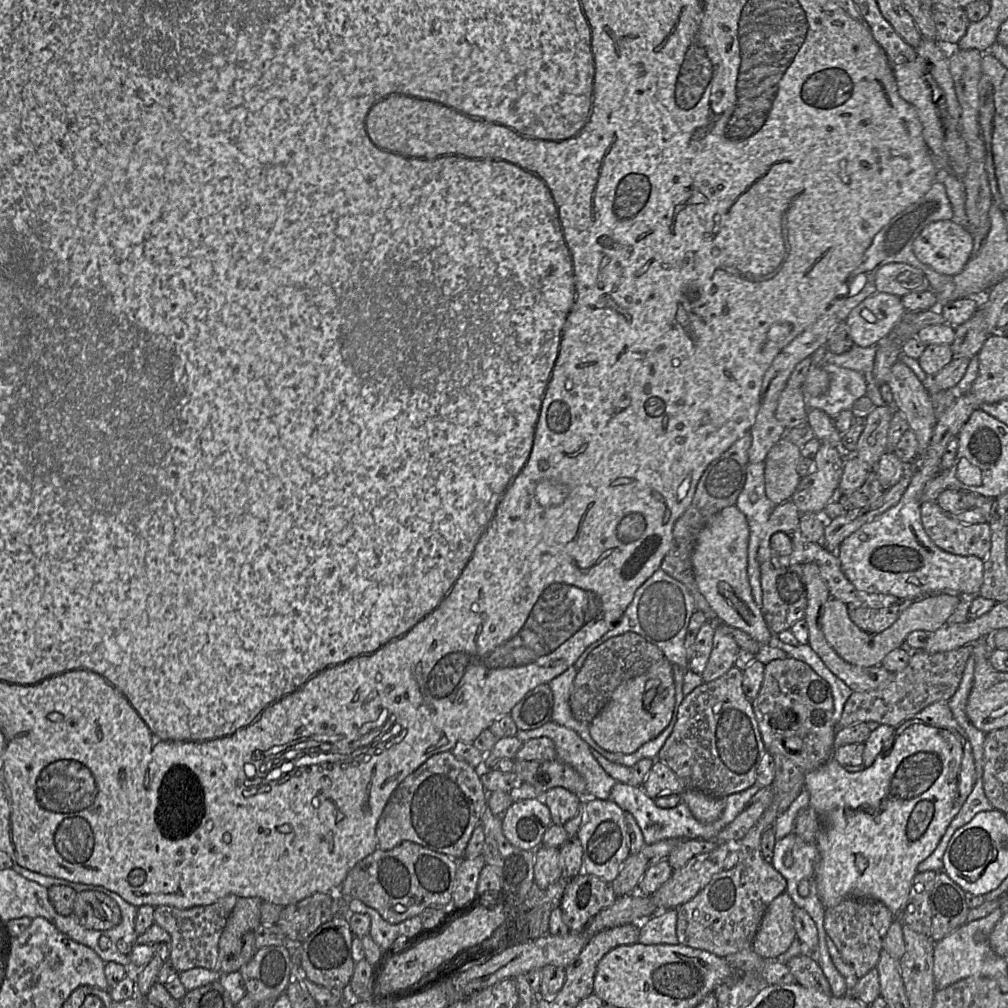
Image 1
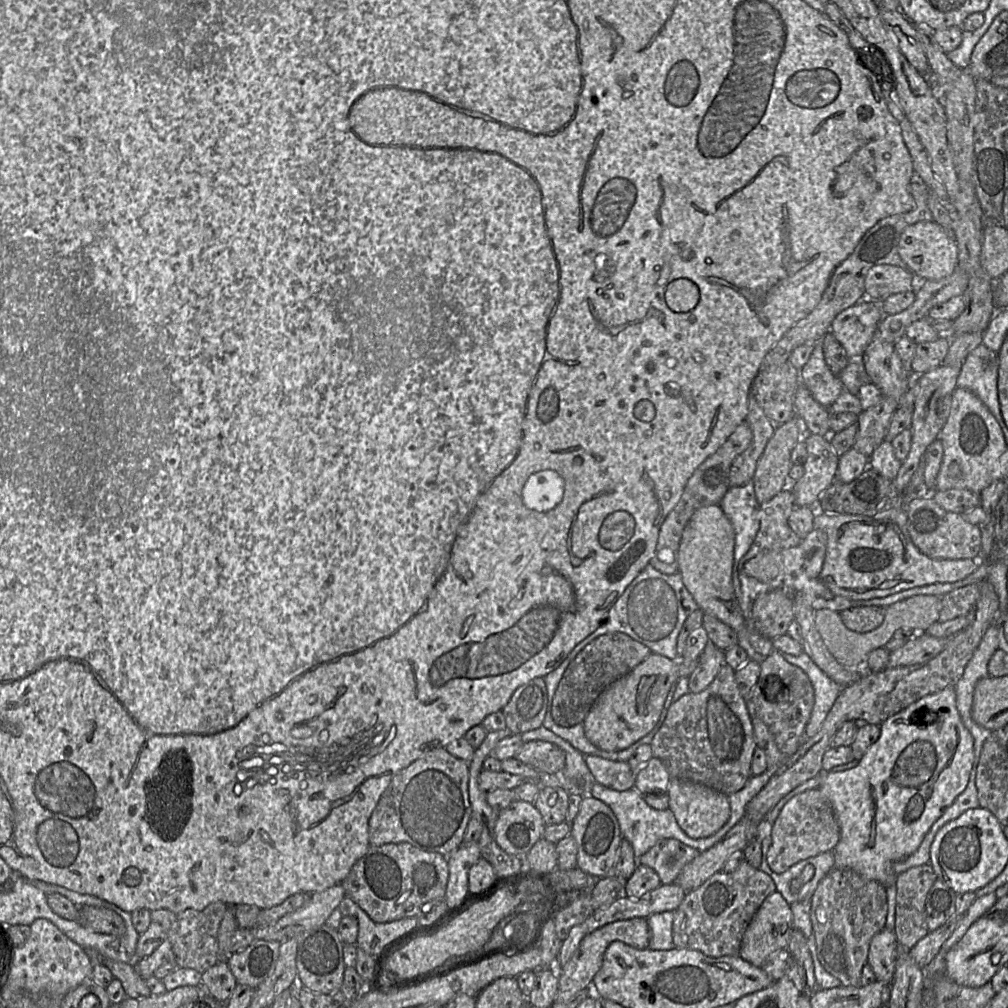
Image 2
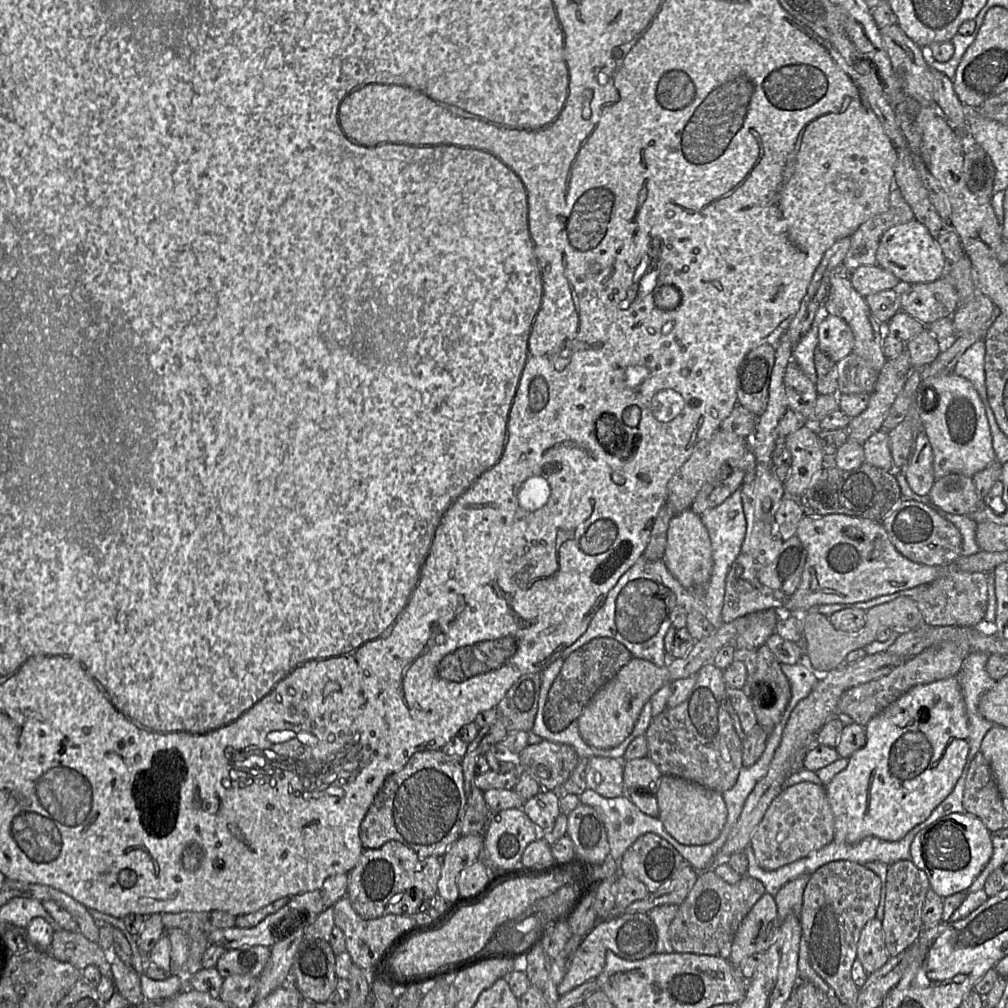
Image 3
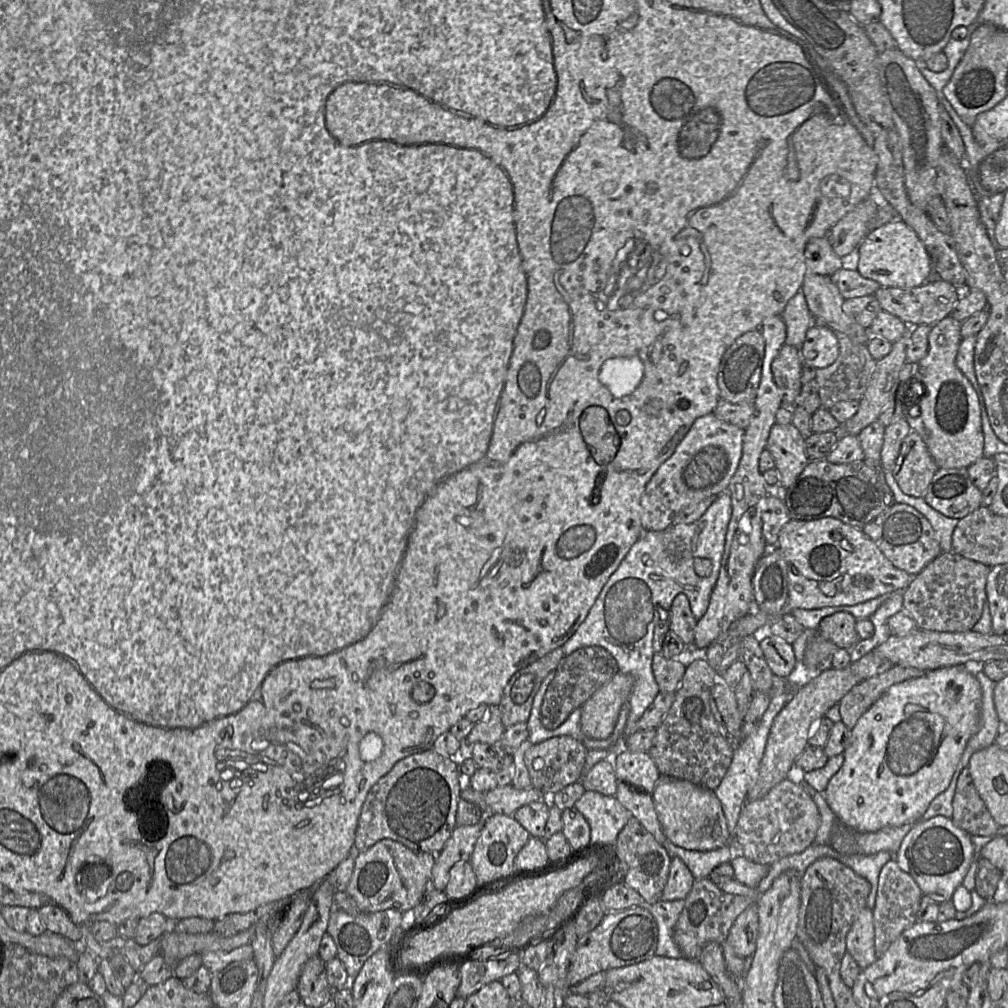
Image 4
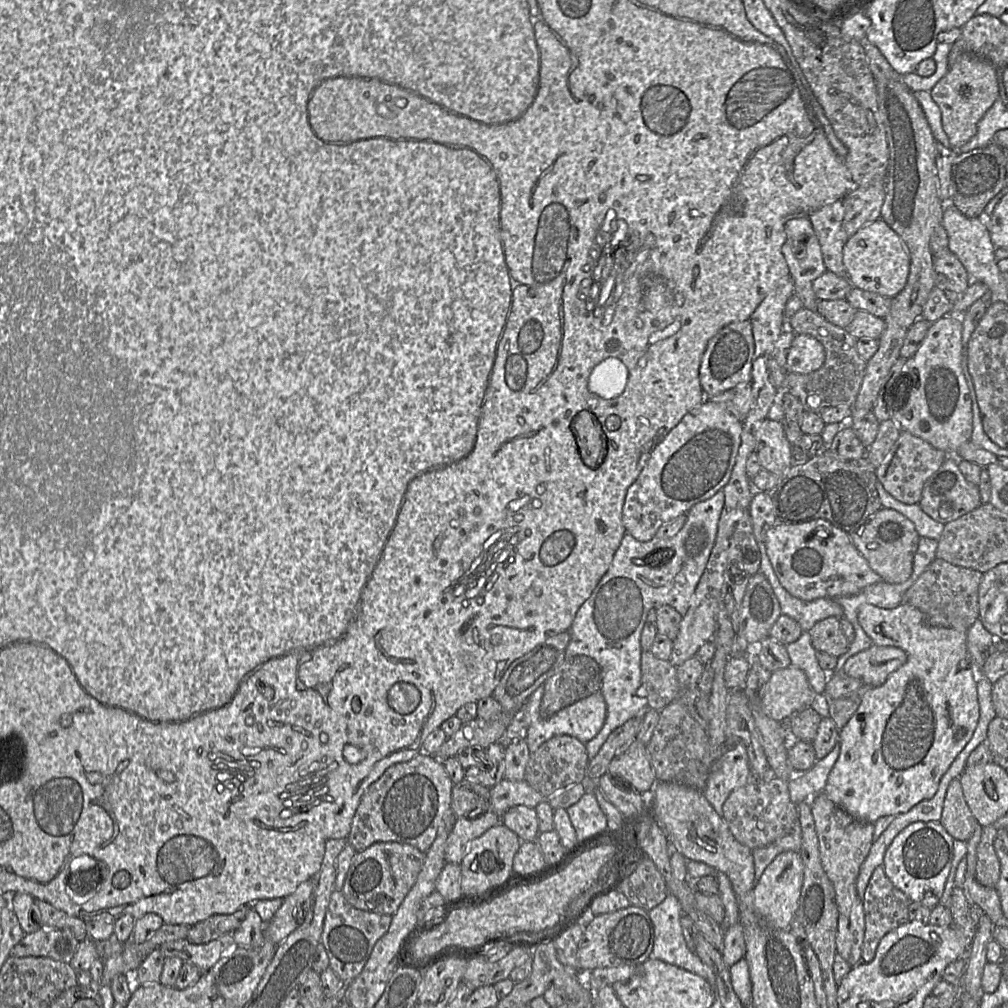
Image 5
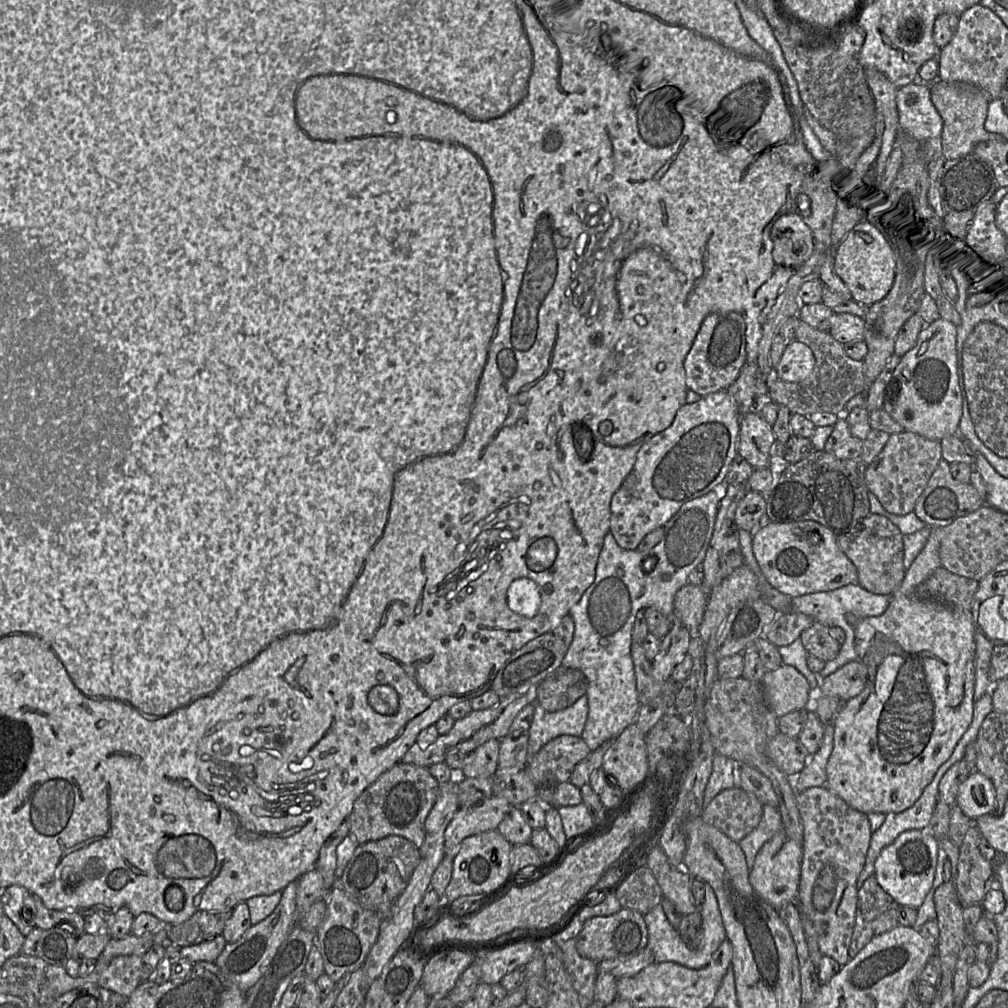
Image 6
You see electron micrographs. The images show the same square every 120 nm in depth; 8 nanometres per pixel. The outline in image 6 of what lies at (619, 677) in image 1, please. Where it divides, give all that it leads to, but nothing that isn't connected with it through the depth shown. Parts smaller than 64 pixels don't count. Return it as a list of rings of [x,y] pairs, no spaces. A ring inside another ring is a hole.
[[[560,666],[538,684],[536,702],[549,713],[572,706],[586,695],[588,681],[578,669]]]

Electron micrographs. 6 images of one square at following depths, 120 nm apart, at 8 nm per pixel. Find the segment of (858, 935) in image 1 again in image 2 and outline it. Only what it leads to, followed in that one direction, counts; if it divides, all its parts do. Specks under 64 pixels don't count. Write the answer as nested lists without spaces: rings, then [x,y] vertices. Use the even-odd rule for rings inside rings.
[[[832,869],[818,884],[810,899],[810,918],[815,955],[823,968],[840,981],[840,986],[859,986],[863,967],[867,964],[872,938],[886,928],[888,900],[886,888],[851,869]]]

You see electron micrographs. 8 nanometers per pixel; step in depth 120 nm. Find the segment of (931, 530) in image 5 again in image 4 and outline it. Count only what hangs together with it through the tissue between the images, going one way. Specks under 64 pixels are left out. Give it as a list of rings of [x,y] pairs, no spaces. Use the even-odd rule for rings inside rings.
[[[890,471],[885,472],[885,477],[896,503],[909,505],[923,514],[931,523],[940,543],[942,553],[952,552],[952,534],[960,519],[944,516],[933,509],[922,497],[913,497],[905,494]]]

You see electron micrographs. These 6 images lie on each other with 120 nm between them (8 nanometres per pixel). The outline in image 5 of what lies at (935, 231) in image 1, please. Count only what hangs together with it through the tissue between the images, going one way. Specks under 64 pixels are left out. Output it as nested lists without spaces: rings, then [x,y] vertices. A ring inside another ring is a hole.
[[[877,219],[848,238],[843,248],[843,264],[853,287],[893,298],[907,282],[910,258],[901,237],[885,221]]]

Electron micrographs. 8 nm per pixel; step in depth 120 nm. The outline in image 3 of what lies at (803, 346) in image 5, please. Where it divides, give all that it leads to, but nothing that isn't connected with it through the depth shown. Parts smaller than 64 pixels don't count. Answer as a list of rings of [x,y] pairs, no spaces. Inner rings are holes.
[[[821,314],[818,321],[818,348],[834,362],[853,351],[854,335],[849,325],[837,316]]]

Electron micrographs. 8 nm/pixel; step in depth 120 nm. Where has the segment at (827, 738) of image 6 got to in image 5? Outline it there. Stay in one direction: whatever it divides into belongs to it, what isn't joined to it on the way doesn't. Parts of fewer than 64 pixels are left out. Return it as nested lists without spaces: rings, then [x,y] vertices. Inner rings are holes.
[[[839,739],[831,752],[824,758],[817,760],[814,766],[801,778],[789,781],[790,799],[796,805],[808,802],[814,795],[824,792],[828,776],[838,759],[840,752]]]

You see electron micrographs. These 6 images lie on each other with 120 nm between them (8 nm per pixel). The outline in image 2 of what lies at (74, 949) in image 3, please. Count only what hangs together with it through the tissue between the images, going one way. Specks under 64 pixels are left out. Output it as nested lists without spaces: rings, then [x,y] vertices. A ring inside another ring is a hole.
[[[85,949],[93,965],[107,967],[118,979],[130,998],[145,998],[151,995],[151,990],[146,981],[135,971],[133,965],[112,960],[94,949]]]

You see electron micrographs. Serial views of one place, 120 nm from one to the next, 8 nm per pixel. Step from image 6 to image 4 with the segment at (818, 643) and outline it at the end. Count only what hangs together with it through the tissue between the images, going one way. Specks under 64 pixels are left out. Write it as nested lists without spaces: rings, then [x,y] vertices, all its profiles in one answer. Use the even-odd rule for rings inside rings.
[[[835,612],[820,621],[817,632],[840,649],[852,649],[860,639],[856,622],[857,619],[848,612]]]

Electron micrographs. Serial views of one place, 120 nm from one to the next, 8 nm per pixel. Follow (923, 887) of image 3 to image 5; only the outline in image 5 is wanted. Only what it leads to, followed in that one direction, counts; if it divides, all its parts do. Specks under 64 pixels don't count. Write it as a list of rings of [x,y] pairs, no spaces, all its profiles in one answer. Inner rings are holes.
[[[883,865],[877,867],[868,883],[862,899],[865,912],[865,936],[862,946],[862,962],[872,961],[881,939],[899,926],[909,922],[910,898],[897,888],[885,873]]]

